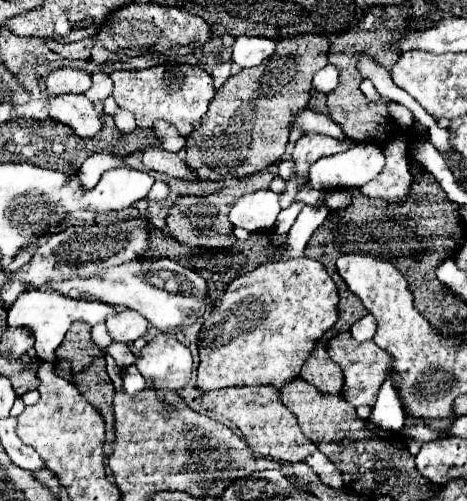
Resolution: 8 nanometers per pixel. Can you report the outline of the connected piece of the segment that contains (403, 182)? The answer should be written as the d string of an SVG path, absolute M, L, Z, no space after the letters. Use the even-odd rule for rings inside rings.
M395 135L385 145L385 157L387 163L383 167L383 173L369 181L367 185L359 187L359 191L367 197L377 197L385 201L403 201L413 183L413 175L409 173L409 157L407 157L409 139L405 135Z

